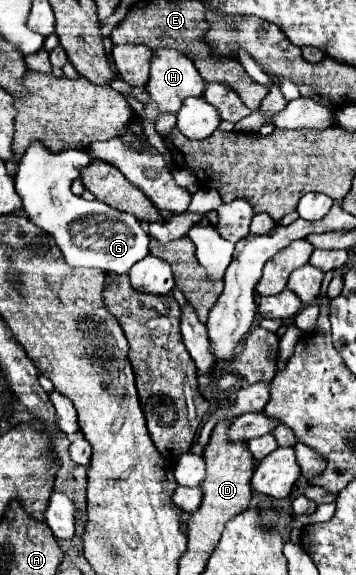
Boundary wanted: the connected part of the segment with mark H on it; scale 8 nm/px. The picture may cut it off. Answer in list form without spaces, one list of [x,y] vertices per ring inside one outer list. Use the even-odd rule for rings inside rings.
[[[159,48],[153,52],[151,78],[145,88],[159,110],[179,112],[187,96],[203,96],[207,82],[183,52]]]

